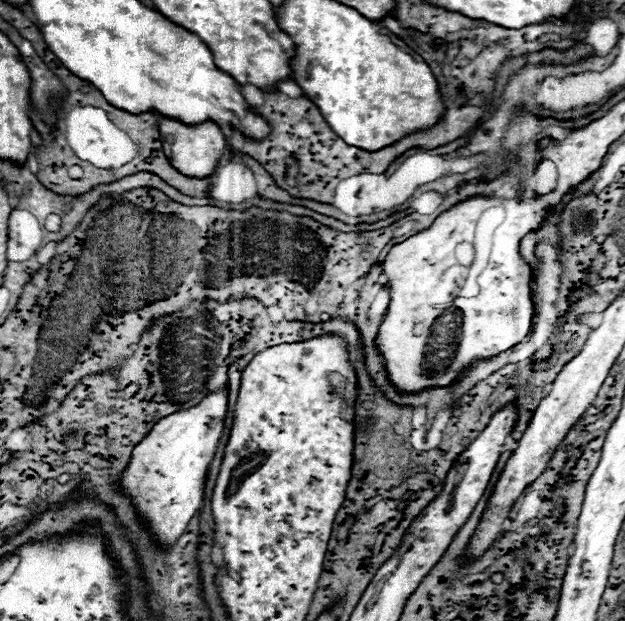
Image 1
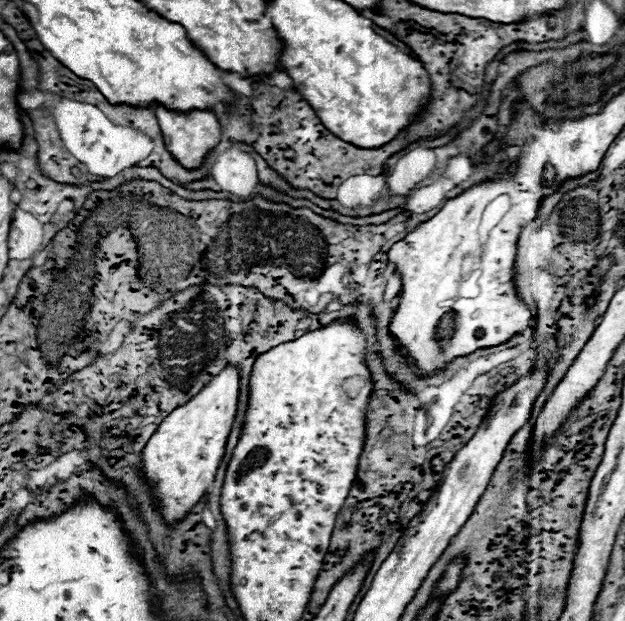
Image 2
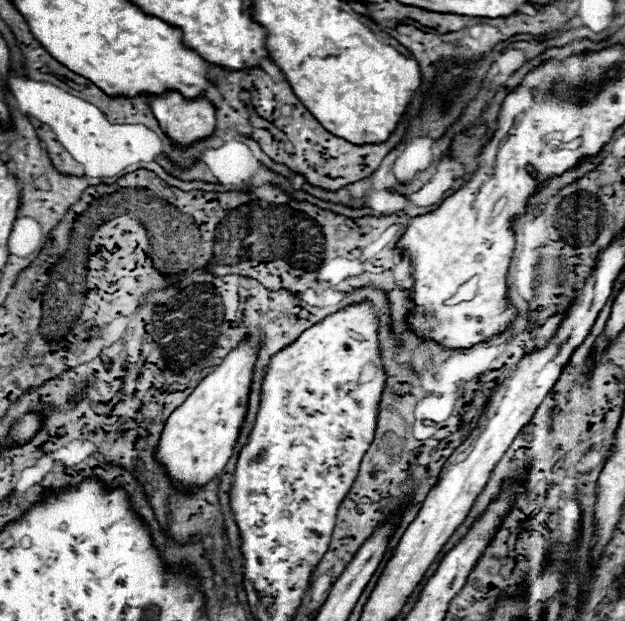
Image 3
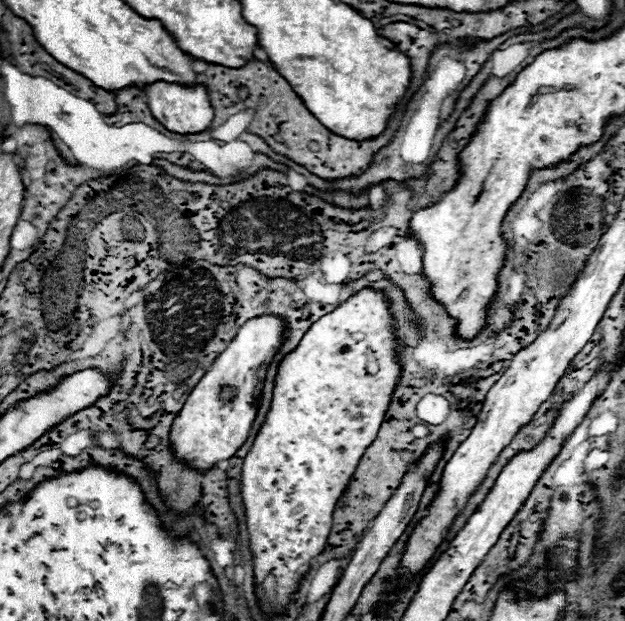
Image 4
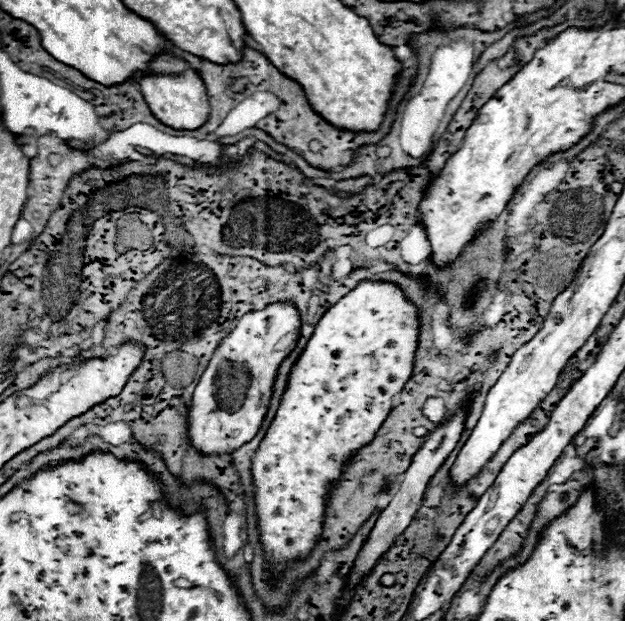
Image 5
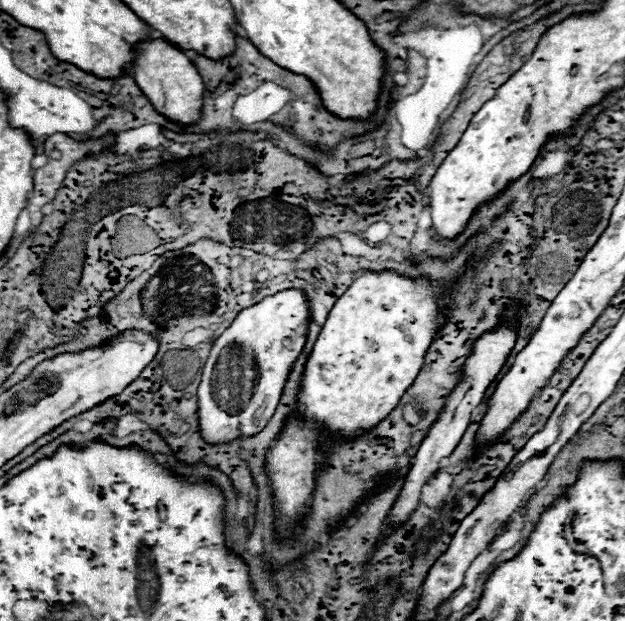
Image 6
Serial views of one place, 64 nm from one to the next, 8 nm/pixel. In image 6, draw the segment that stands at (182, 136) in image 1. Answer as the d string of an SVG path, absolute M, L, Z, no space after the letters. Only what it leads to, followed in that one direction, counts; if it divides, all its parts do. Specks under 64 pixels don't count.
M162 38L142 42L136 46L136 50L138 50L138 60L130 68L130 74L132 78L136 78L136 84L146 94L156 112L176 124L196 124L202 114L204 82L196 72L194 64L180 50L176 50Z

